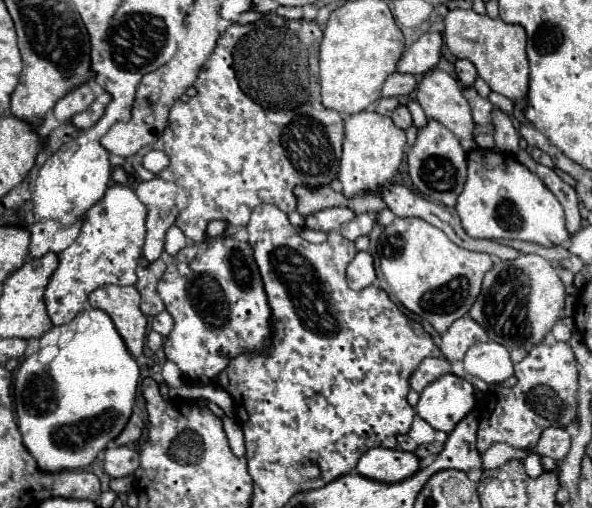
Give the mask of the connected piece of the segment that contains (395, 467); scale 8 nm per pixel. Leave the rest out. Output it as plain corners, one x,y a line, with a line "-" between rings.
386,447
368,449
360,457
356,467
360,475
382,483
402,481
414,475
418,469
420,469
420,459
414,453
400,449
386,449

